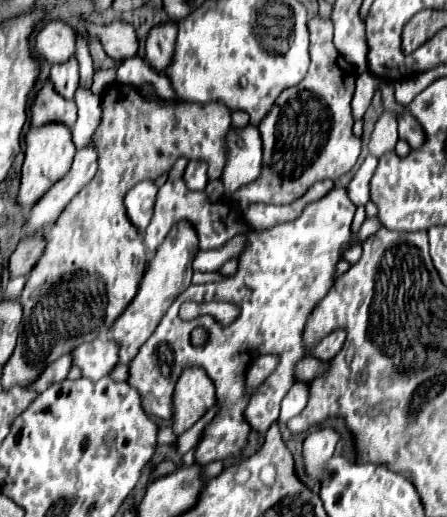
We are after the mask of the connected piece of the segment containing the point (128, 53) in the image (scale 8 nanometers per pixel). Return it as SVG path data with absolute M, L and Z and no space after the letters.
M85 22L85 28L91 36L99 36L105 52L113 60L125 60L137 54L137 36L131 24L113 22L109 26L98 26Z

